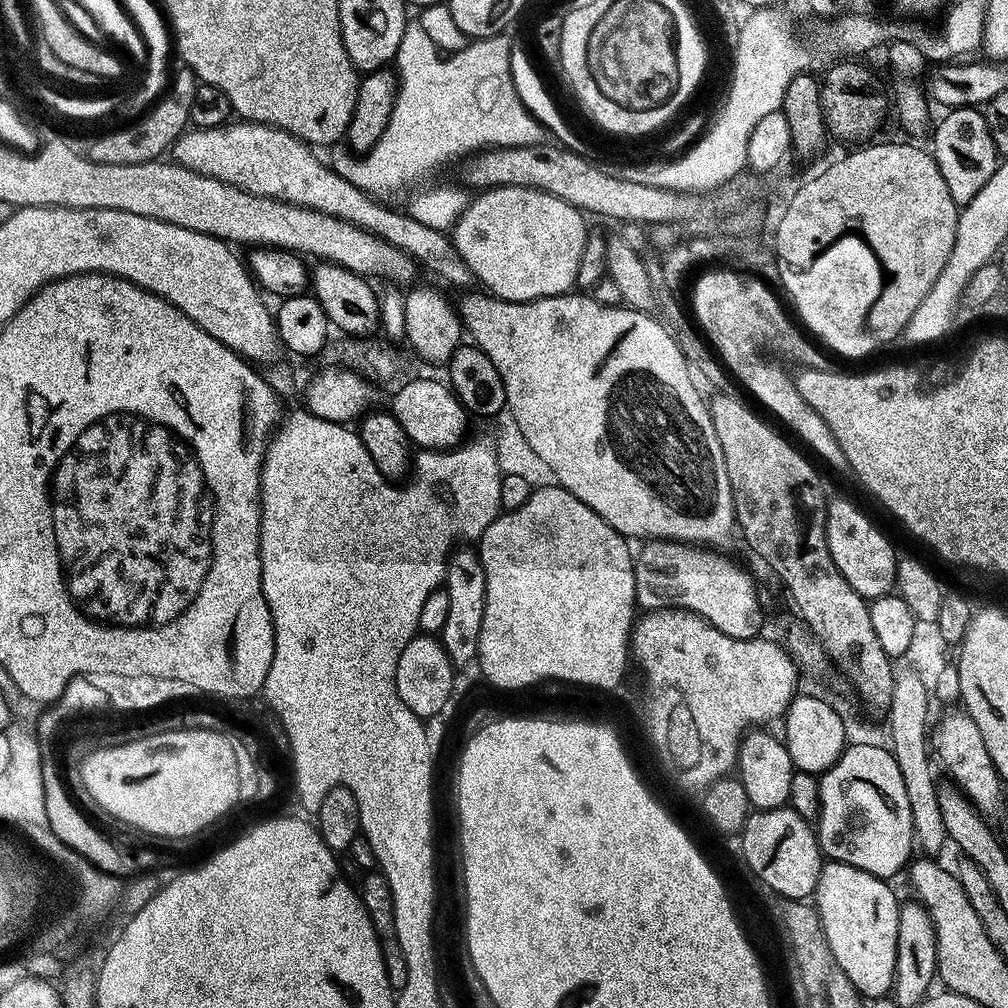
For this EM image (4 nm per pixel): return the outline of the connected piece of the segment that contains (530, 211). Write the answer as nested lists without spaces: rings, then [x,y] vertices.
[[[490,188],[477,196],[480,196],[477,200],[476,197],[469,199],[468,207],[456,219],[450,232],[453,246],[475,279],[501,300],[539,300],[541,296],[565,295],[576,283],[586,241],[585,217],[580,209],[536,188]]]

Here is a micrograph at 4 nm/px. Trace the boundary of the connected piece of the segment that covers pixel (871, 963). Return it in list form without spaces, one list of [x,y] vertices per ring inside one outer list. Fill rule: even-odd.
[[[828,862],[823,865],[814,895],[814,907],[820,913],[820,921],[826,934],[826,942],[846,978],[864,998],[887,997],[892,991],[892,979],[896,977],[896,943],[898,942],[898,918],[901,901],[892,893],[891,883],[854,866]]]

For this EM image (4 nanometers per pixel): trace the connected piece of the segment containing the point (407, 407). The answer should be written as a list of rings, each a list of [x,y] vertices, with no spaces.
[[[414,378],[408,381],[393,396],[388,408],[392,416],[398,418],[409,441],[419,449],[443,451],[445,448],[457,447],[465,439],[468,413],[453,395],[451,387],[442,380]]]

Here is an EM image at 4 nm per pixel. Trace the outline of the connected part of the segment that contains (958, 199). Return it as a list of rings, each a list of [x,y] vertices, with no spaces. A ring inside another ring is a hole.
[[[949,107],[931,129],[930,151],[957,206],[963,206],[990,182],[998,163],[998,153],[983,111],[979,107]]]

